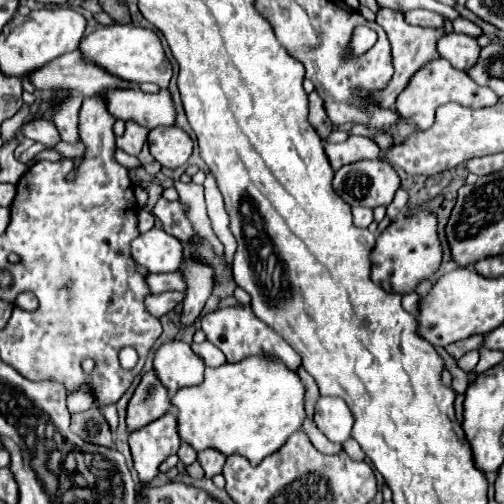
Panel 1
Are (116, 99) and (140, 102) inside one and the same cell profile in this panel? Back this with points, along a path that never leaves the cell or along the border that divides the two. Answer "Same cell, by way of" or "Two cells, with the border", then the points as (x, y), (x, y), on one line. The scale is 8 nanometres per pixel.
Same cell, by way of (128, 98)

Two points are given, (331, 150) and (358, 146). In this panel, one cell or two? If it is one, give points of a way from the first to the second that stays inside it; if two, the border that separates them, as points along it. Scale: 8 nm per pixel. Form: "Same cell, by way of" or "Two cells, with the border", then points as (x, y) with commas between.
Same cell, by way of (348, 149)

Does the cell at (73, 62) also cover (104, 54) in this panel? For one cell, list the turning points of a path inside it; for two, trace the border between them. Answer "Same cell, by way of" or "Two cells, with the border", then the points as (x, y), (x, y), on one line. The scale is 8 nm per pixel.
Two cells, with the border (79, 48), (88, 61), (103, 67), (108, 73), (113, 73), (124, 81), (131, 81), (138, 85)

